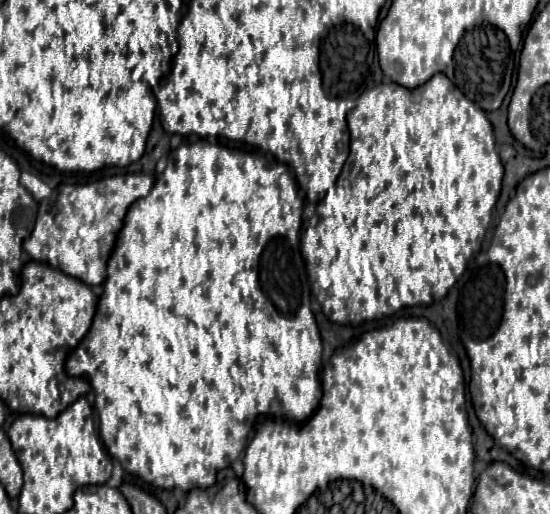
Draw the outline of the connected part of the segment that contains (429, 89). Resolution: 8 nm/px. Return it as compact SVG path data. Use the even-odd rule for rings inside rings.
M444 73L432 75L432 79L428 79L424 85L416 89L406 89L398 83L386 81L364 91L358 97L356 107L348 115L348 129L350 129L350 155L342 167L342 173L336 179L336 187L330 189L324 195L324 201L316 205L318 223L310 227L310 221L304 221L300 245L312 291L316 299L320 301L322 311L330 315L332 321L336 323L350 323L350 317L352 317L352 323L356 325L362 321L382 319L408 305L420 305L420 303L430 305L434 301L440 301L448 293L452 283L456 283L456 279L464 273L466 261L474 255L476 249L480 249L480 243L490 225L492 207L496 205L496 199L500 195L504 169L496 151L494 133L492 133L492 125L488 117L484 115L480 107L476 107L470 99L466 99L466 95Z

